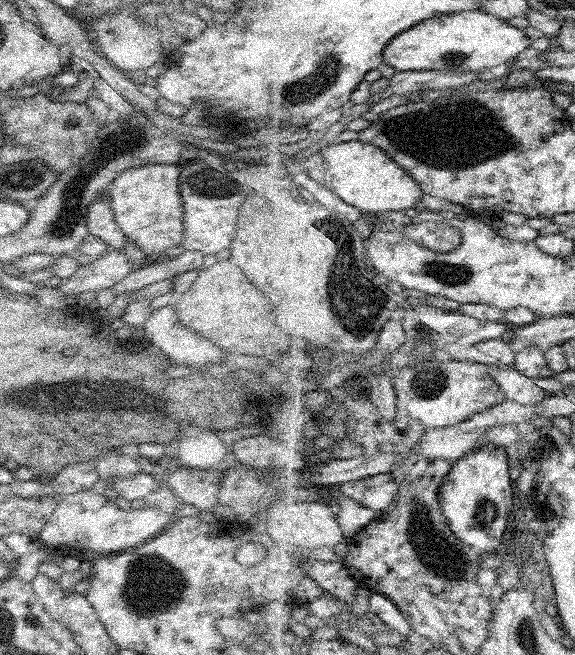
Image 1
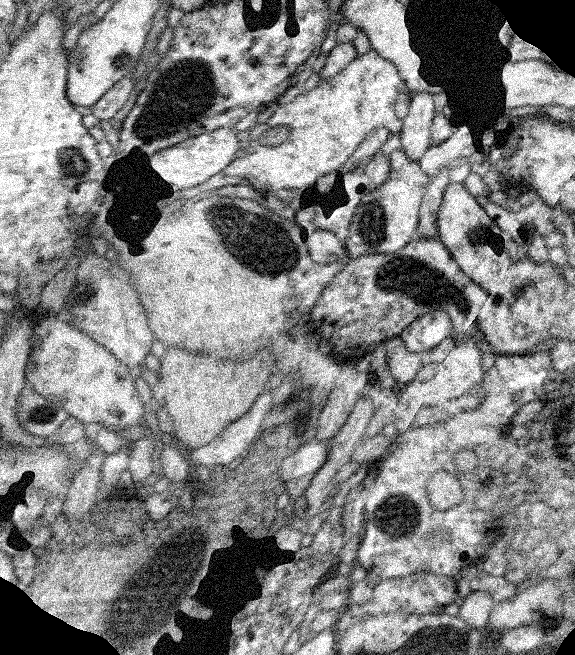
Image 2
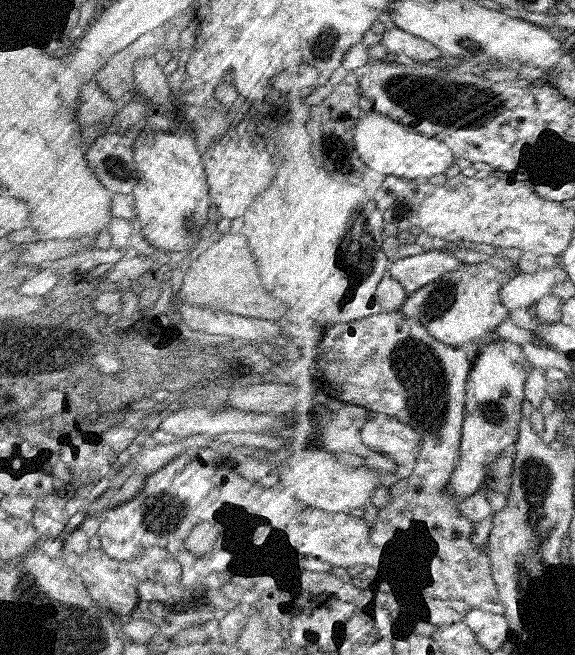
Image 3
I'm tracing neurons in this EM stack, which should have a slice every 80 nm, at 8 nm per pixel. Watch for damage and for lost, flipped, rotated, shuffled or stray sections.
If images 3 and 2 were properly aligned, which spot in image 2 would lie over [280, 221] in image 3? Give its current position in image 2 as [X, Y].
[180, 293]

